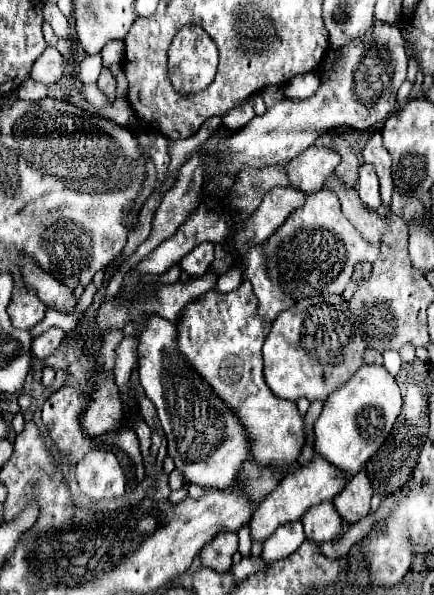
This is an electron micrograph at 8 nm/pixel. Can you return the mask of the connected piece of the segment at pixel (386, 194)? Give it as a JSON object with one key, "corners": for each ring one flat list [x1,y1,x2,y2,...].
{"corners":[[374,132,368,140,368,144,364,146,362,150,362,156,364,156,364,162,370,162,376,166,376,174,378,174,378,180,380,180,380,196,382,196,382,204,388,206,390,204,390,196,392,196,392,190,394,190,394,184,392,184,392,156,388,154,388,150,382,146,382,136,380,132]]}

